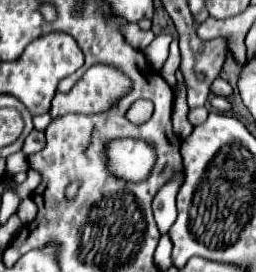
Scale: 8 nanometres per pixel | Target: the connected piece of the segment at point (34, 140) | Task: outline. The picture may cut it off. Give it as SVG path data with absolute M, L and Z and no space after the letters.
M32 131L32 133L24 139L22 153L26 153L26 155L38 153L40 147L44 147L44 133L42 133L42 131Z

